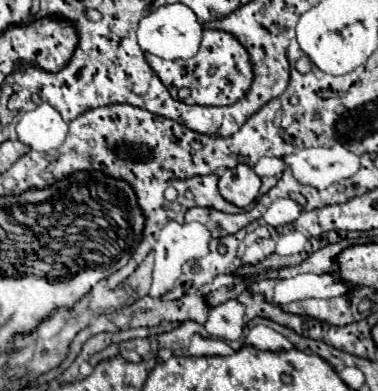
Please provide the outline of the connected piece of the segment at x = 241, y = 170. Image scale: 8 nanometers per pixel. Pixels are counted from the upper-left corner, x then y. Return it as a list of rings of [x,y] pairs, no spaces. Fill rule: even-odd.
[[[238,165],[234,169],[224,169],[220,173],[220,181],[218,181],[218,189],[222,193],[222,197],[238,207],[248,207],[258,191],[260,191],[260,177],[256,175],[256,171],[248,165]]]

